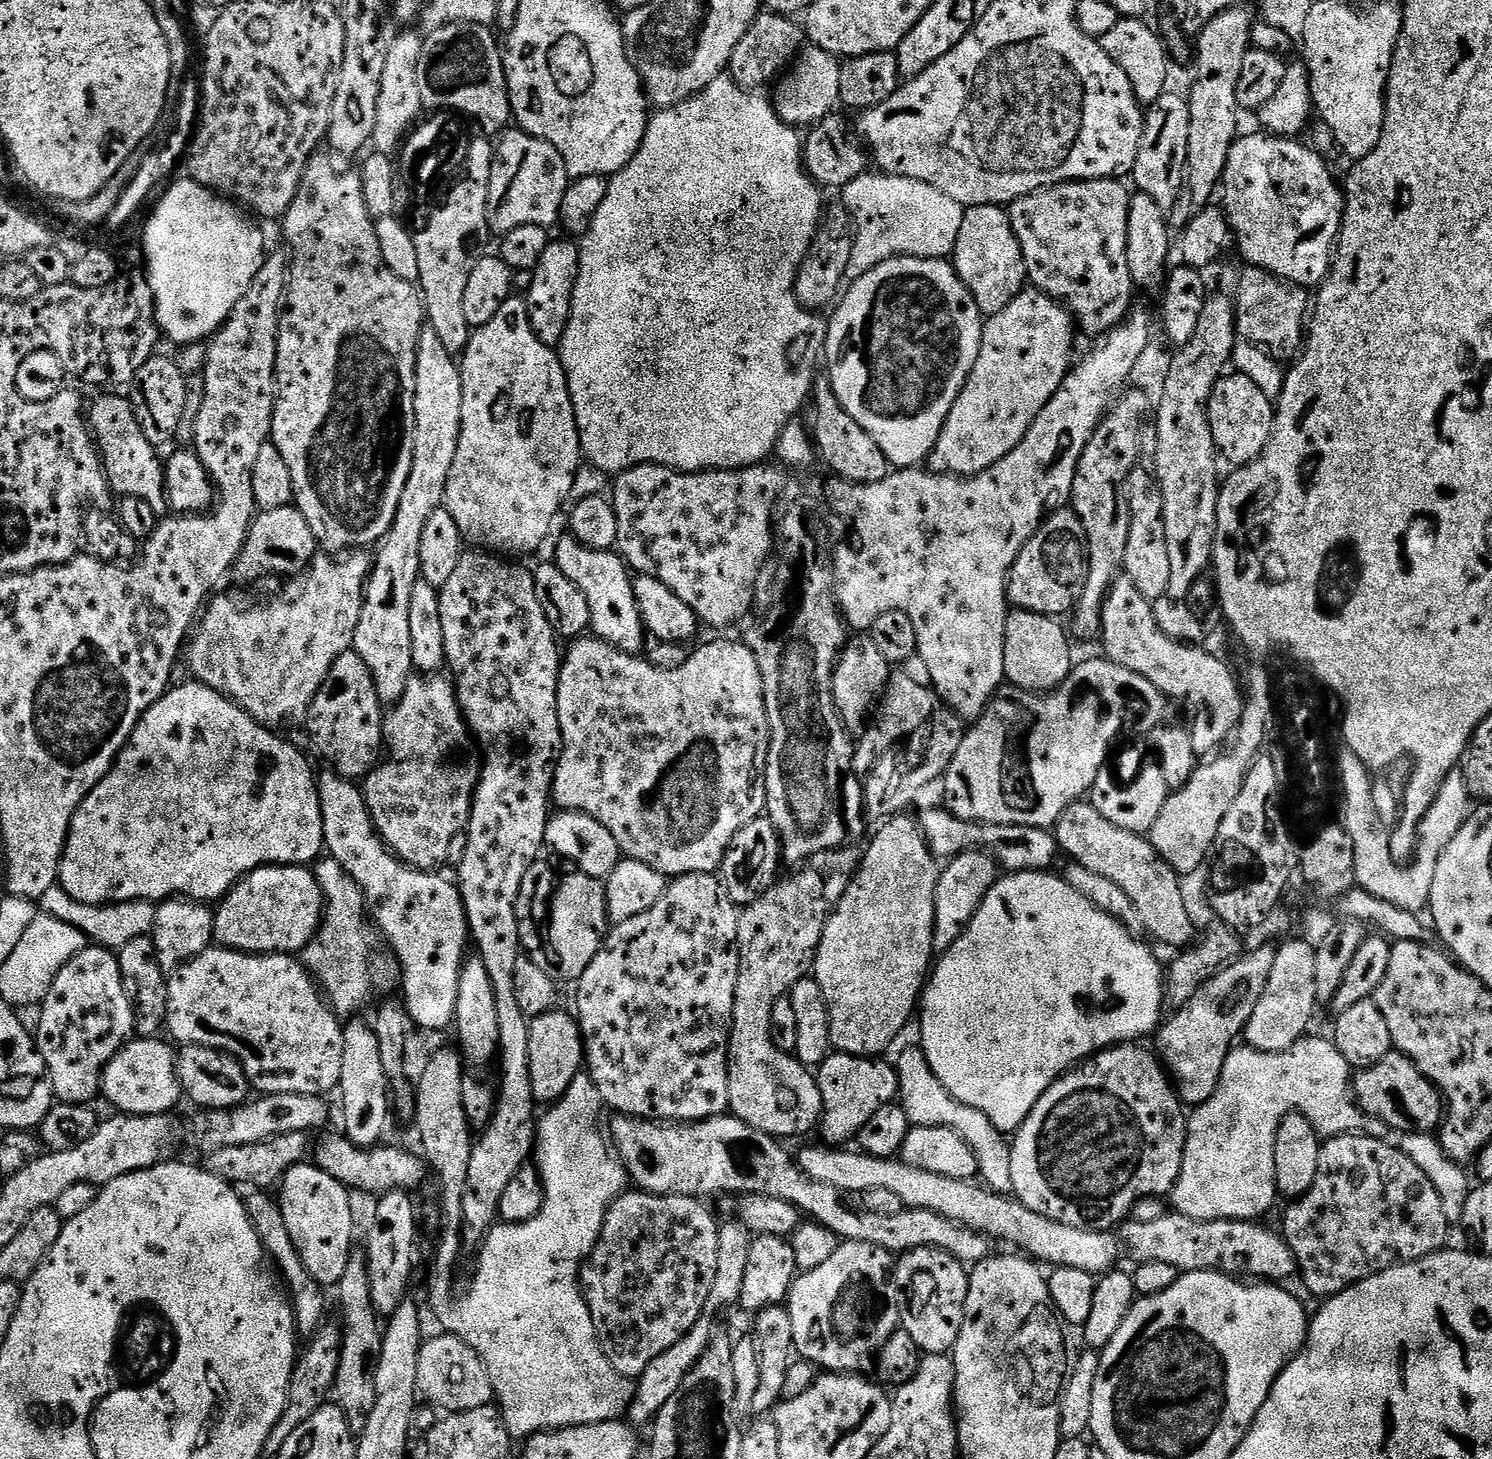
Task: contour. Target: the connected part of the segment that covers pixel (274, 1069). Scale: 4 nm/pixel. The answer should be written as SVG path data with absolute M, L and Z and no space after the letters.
M213 946L205 950L201 956L195 956L189 964L184 964L182 967L174 969L168 976L168 1022L166 1025L166 1032L167 1035L170 1034L173 1036L171 1039L175 1041L177 1045L201 1044L202 1046L210 1046L211 1048L217 1048L223 1052L228 1052L232 1056L237 1056L246 1070L248 1080L252 1083L253 1089L260 1094L273 1092L274 1094L314 1094L315 1096L324 1096L325 1094L329 1094L328 1092L335 1093L340 1087L340 1079L342 1078L342 1042L344 1041L344 1024L341 1023L336 1013L333 1012L332 1005L328 1003L319 983L314 979L312 973L309 972L308 969L304 967L303 963L292 954L249 954L247 952L239 952L233 948Z

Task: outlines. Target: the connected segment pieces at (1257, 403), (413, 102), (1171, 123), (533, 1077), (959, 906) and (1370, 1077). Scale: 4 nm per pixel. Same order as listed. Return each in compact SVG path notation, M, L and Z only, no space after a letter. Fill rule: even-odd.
M1239 374L1231 375L1221 375L1220 381L1213 386L1212 396L1208 399L1208 417L1210 418L1210 430L1214 434L1217 453L1223 459L1225 456L1232 463L1232 466L1243 466L1257 460L1262 454L1266 442L1270 442L1274 404L1273 401L1266 398L1266 394L1262 394L1262 390L1258 390L1258 386L1254 386L1254 382L1250 382L1250 378Z
M402 32L387 45L385 67L382 70L377 103L377 121L371 143L377 155L393 155L398 149L407 130L423 111L418 89L417 64L421 57L423 37L414 32Z
M1175 90L1164 92L1153 104L1147 105L1144 114L1144 125L1142 126L1142 142L1138 142L1138 156L1134 158L1134 166L1130 173L1135 191L1142 194L1150 194L1154 202L1165 210L1176 207L1176 198L1180 186L1184 182L1184 163L1186 162L1186 142L1190 142L1190 106L1188 96L1179 96Z
M553 1010L531 1017L530 1034L530 1082L537 1105L551 1106L566 1094L570 1082L581 1075L584 1063L584 1039L580 1037L580 1025L573 1013Z
M973 850L971 852L959 852L951 857L948 864L939 869L934 890L934 942L933 953L943 954L948 951L958 938L970 926L974 914L982 906L988 891L996 885L998 879L998 865L996 857L988 850Z
M1395 1050L1388 1052L1382 1062L1378 1062L1373 1068L1362 1068L1354 1076L1354 1095L1356 1103L1366 1114L1386 1122L1397 1133L1409 1132L1435 1133L1439 1129L1446 1111L1444 1098L1434 1085L1428 1081L1426 1074L1418 1070L1418 1066L1409 1056L1403 1056Z

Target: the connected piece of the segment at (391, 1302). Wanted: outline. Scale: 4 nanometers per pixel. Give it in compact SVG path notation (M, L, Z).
M403 1189L383 1193L379 1200L372 1222L366 1234L364 1259L368 1266L371 1300L374 1311L380 1316L389 1317L407 1299L408 1286L414 1268L416 1252L416 1210L411 1193Z

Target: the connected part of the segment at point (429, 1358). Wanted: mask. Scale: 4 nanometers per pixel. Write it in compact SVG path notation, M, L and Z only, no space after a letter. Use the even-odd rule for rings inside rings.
M451 1334L429 1335L418 1354L418 1393L427 1403L445 1413L478 1410L492 1404L492 1383L482 1358L462 1338Z

